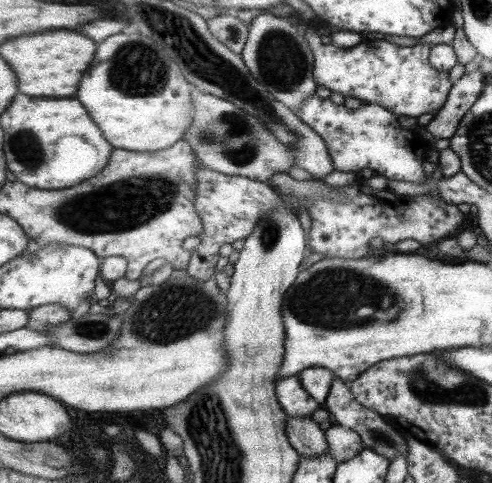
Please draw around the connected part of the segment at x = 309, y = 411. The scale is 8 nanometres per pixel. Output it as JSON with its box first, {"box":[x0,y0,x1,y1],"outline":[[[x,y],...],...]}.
{"box":[277,375,318,417],"outline":[[[289,375],[279,378],[277,382],[277,402],[282,411],[289,417],[310,417],[317,411],[318,402],[309,395],[300,382],[298,375]]]}

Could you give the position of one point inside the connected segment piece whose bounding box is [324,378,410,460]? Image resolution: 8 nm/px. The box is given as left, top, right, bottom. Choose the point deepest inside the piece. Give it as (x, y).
(374, 433)

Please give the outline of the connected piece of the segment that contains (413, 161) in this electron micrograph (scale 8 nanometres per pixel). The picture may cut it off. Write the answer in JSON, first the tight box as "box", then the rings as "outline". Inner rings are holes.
{"box":[296,93,428,184],"outline":[[[314,93],[302,101],[296,115],[324,139],[335,170],[358,173],[363,168],[371,168],[390,181],[418,184],[428,179],[422,170],[428,142],[418,135],[417,130],[400,128],[392,111],[378,103],[365,103],[358,109],[348,109]]]}

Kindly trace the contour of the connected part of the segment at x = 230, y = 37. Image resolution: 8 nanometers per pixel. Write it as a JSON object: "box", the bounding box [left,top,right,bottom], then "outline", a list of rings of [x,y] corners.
{"box":[207,14,249,55],"outline":[[[222,14],[207,20],[210,32],[234,54],[241,55],[248,40],[249,25],[235,15]]]}

